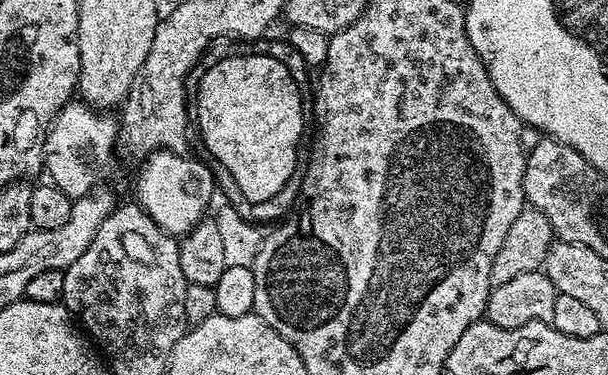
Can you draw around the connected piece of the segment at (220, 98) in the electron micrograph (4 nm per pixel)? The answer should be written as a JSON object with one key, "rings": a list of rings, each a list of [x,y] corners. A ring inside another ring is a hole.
{"rings":[[[239,52],[228,59],[220,59],[202,76],[197,84],[198,122],[202,140],[211,154],[211,161],[226,168],[238,182],[247,200],[268,198],[269,192],[285,193],[288,181],[296,170],[296,149],[304,134],[304,108],[298,85],[290,76],[284,62],[270,55]]]}

